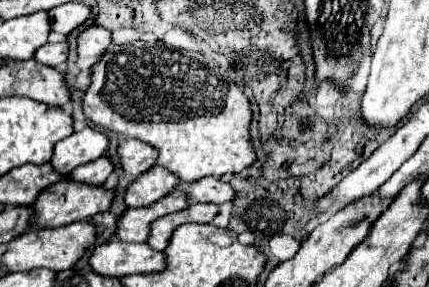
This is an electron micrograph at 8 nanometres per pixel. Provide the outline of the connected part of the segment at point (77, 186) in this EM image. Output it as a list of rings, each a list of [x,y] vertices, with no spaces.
[[[65,180],[65,182],[59,182],[57,186],[49,186],[45,192],[41,192],[37,202],[33,204],[33,210],[35,210],[33,224],[45,228],[45,226],[65,226],[69,222],[87,220],[99,212],[107,212],[113,204],[113,198],[115,198],[115,190],[107,190],[105,186],[91,186],[91,184]]]

